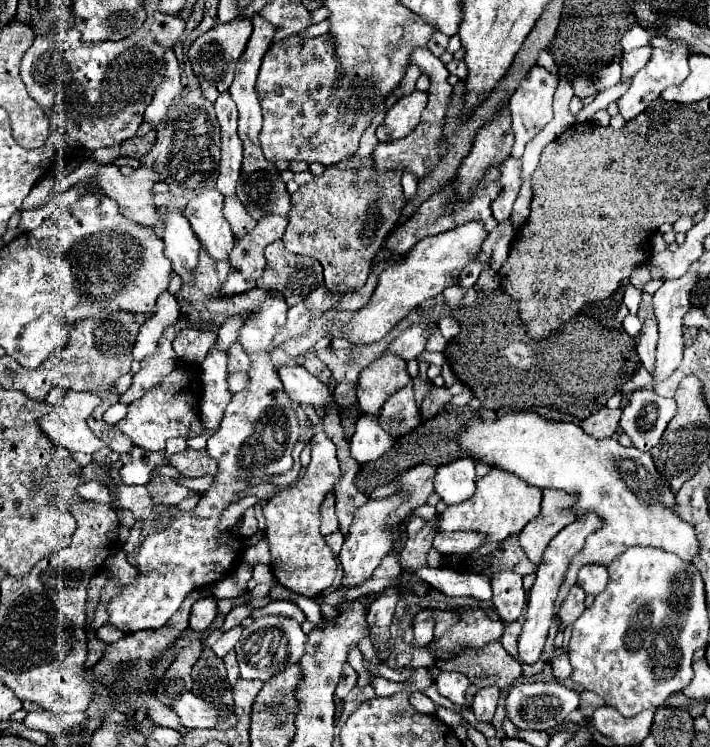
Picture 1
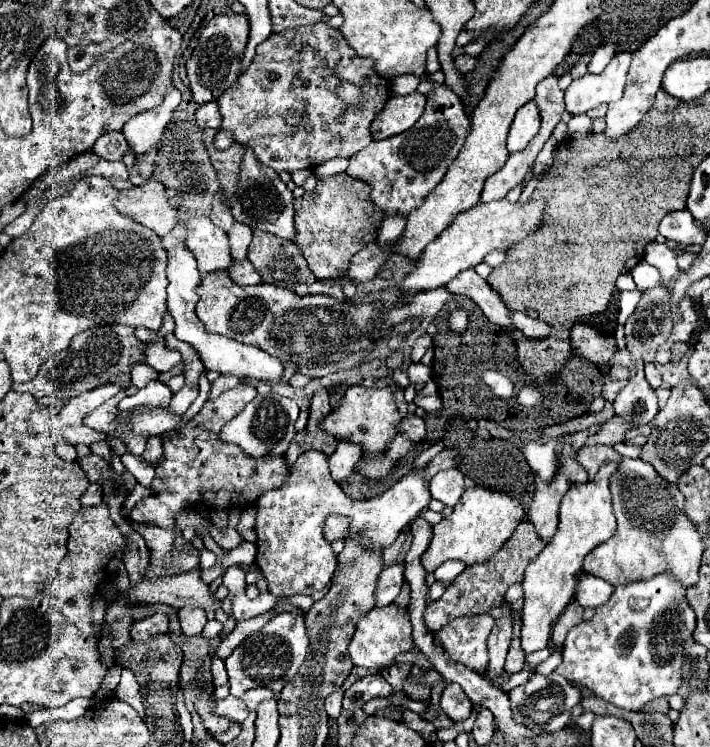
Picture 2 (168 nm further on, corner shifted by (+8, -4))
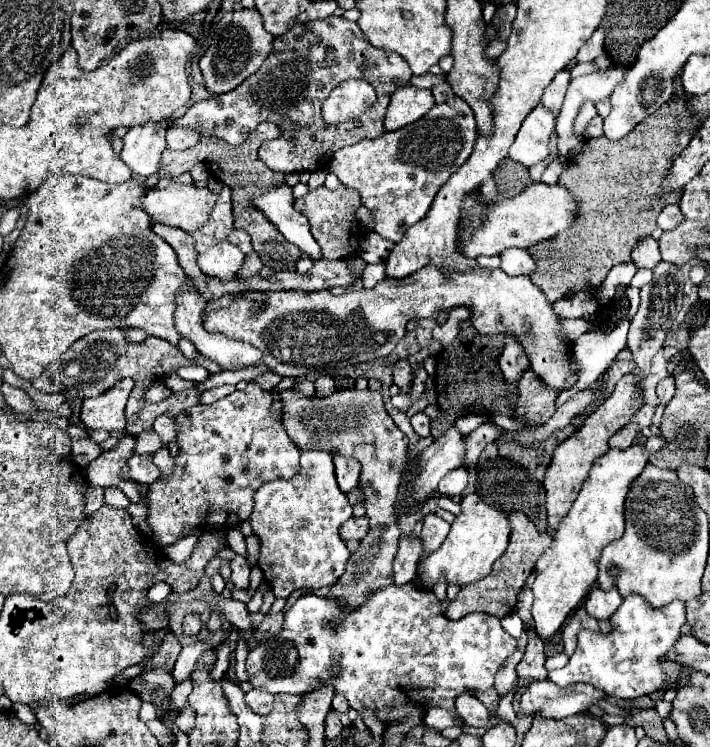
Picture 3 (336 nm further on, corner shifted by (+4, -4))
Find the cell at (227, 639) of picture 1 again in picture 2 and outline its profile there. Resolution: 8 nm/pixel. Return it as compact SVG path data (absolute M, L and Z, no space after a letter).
M264 612L264 614L260 614L260 616L256 616L256 618L252 618L252 620L244 620L244 622L238 622L236 624L236 628L220 642L220 646L216 648L216 658L228 658L230 654L232 654L232 650L246 638L246 636L250 636L252 632L258 632L268 620L272 618L272 612Z

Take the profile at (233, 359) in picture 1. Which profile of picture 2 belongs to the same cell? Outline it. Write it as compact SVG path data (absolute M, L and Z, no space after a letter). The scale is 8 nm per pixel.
M218 376L212 382L212 390L210 390L210 398L218 398L222 392L236 388L238 384L242 384L242 376Z

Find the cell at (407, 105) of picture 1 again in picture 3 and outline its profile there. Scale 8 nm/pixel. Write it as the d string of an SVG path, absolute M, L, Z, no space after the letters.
M416 86L398 88L388 104L388 112L384 118L386 130L398 130L406 124L420 120L434 106L434 96L430 90L420 90Z

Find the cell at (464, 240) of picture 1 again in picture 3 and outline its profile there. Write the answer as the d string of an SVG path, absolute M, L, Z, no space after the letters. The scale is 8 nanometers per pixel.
M534 182L524 192L510 200L502 200L498 204L492 204L488 216L484 218L484 224L476 230L472 230L472 238L464 240L458 248L468 258L478 256L494 256L504 252L506 248L530 248L542 240L550 240L556 234L564 232L572 226L572 222L578 216L578 204L576 198L560 184L544 184Z

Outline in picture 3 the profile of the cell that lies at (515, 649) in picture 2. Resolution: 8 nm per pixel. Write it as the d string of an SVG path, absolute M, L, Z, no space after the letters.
M528 630L528 646L524 652L522 662L518 664L516 672L520 678L532 678L532 680L544 680L546 678L546 654L544 654L544 642L536 636L534 630Z

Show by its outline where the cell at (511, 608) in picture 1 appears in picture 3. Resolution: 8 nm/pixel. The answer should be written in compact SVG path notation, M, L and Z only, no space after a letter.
M516 650L506 662L504 666L500 666L500 670L496 672L496 692L502 696L502 694L508 694L508 692L514 692L516 684L518 684L518 676L516 676L516 666L518 662L522 660L522 652Z

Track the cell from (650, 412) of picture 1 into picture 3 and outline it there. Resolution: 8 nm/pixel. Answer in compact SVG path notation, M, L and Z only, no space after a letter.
M660 262L654 268L654 278L652 282L648 282L646 286L642 286L640 290L640 308L636 312L636 316L630 322L630 332L628 332L628 348L634 356L636 366L640 368L640 376L644 378L650 372L650 360L652 356L664 346L664 338L666 332L670 330L682 300L684 300L684 272L670 264L670 262Z

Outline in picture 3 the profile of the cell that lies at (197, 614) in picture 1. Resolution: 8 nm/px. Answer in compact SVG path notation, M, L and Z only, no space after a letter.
M188 614L188 616L184 618L182 632L184 632L186 636L196 636L196 634L200 632L200 628L202 628L202 622L200 622L200 618L198 618L196 614Z

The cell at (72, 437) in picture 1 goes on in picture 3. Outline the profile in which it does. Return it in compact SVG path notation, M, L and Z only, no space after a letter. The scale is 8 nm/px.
M124 378L116 388L110 388L104 392L104 396L88 398L82 404L80 418L88 430L124 430L126 428L126 416L124 406L128 402L128 396L134 388L134 382Z

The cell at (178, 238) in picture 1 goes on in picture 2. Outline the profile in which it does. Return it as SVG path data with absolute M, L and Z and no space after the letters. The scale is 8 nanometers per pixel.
M178 244L174 248L168 250L168 312L172 314L174 322L176 322L176 330L174 336L182 342L188 342L202 358L206 370L218 370L220 374L232 374L232 376L248 376L248 378L258 378L258 380L270 380L270 382L284 382L284 366L278 358L266 354L264 350L256 348L256 346L248 346L242 342L236 342L228 336L220 336L220 334L210 334L204 330L202 322L198 320L198 316L194 314L194 306L198 302L198 294L196 294L196 286L200 284L200 272L196 268L196 258L192 256L192 252L186 248L186 244Z

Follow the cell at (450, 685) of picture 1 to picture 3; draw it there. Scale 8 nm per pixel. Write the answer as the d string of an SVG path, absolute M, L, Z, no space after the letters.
M472 694L458 696L456 708L458 708L458 714L464 718L464 722L468 726L482 728L482 726L490 724L490 710Z

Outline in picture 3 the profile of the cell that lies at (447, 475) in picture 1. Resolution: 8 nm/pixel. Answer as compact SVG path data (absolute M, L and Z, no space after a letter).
M462 466L462 468L456 468L452 472L448 472L442 480L440 480L440 486L438 486L438 492L442 496L458 496L462 494L462 490L466 488L468 484L468 470Z

